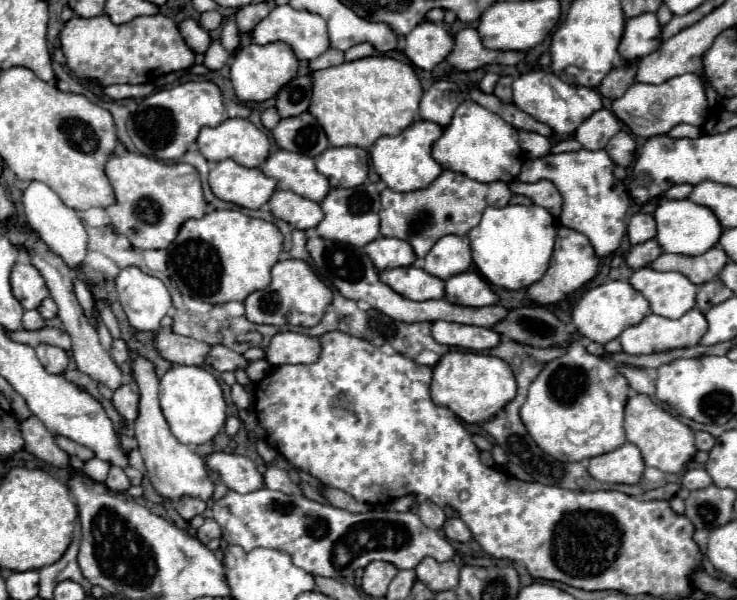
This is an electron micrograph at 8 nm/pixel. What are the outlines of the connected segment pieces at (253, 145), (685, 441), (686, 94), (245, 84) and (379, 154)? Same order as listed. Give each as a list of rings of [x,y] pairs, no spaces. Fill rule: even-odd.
[[[226,119],[218,127],[202,127],[196,143],[200,147],[200,153],[208,161],[234,159],[236,163],[242,163],[244,167],[260,167],[266,161],[266,155],[270,153],[270,141],[266,133],[256,129],[248,119]]]
[[[632,395],[626,405],[624,419],[626,437],[642,451],[642,459],[648,467],[656,467],[664,473],[680,473],[686,469],[686,463],[696,455],[694,431],[672,417],[668,411],[658,407],[648,395]]]
[[[684,73],[660,85],[634,83],[620,99],[612,103],[612,111],[620,121],[624,121],[632,129],[634,135],[648,139],[654,135],[664,135],[680,123],[702,127],[708,115],[708,101],[702,81],[692,73]]]
[[[282,41],[268,43],[268,45],[250,43],[242,47],[240,53],[234,55],[234,63],[230,67],[230,81],[240,101],[262,103],[272,99],[290,79],[296,77],[296,73],[298,73],[298,59],[286,43]]]
[[[416,121],[400,135],[380,137],[376,141],[370,149],[372,165],[374,165],[376,173],[380,175],[380,179],[392,191],[406,193],[406,191],[418,191],[422,187],[428,187],[442,173],[442,167],[430,155],[434,141],[440,137],[442,137],[442,127],[438,127],[436,123],[430,123],[430,121]]]

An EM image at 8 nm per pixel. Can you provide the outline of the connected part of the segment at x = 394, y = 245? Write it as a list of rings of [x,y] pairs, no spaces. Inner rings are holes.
[[[376,237],[372,243],[364,247],[364,251],[372,259],[376,269],[410,267],[416,261],[416,255],[410,243],[402,239],[392,239],[392,237]]]

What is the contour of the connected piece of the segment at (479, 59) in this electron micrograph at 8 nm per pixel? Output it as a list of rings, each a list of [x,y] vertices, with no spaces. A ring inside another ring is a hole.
[[[462,29],[456,35],[456,45],[448,55],[448,63],[460,71],[474,71],[488,63],[518,65],[526,57],[524,51],[490,51],[482,47],[476,29]]]

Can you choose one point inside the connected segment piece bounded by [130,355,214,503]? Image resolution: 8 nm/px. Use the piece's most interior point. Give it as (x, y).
(175, 470)

